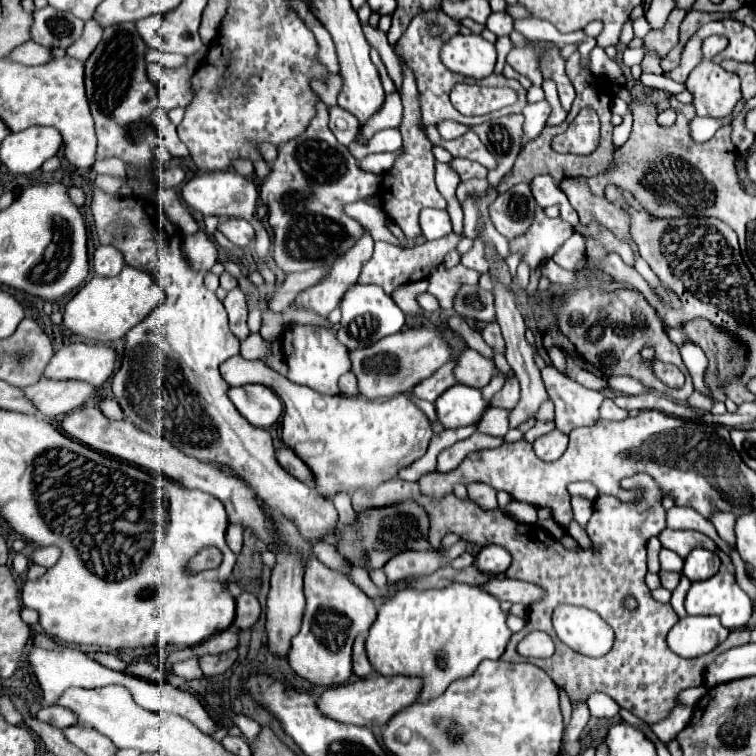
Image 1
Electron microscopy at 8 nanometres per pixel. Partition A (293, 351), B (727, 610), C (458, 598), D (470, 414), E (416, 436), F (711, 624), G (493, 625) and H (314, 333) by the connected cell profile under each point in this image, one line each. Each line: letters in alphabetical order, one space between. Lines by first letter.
A H
B
C G
D
E
F

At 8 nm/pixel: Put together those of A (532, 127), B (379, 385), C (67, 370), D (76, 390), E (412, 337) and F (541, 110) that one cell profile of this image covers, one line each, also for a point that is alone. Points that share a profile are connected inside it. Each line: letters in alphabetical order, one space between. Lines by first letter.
A F
B E
C
D

